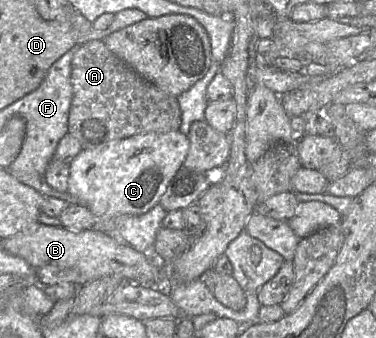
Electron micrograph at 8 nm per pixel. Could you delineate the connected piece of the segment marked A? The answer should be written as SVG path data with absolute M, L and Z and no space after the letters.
M92 40L79 45L79 48L74 53L71 62L71 85L73 90L73 96L68 113L68 132L79 141L79 143L82 146L82 150L94 149L97 147L107 145L112 141L128 138L142 133L166 133L170 131L179 131L181 125L181 110L179 107L178 98L165 93L157 86L155 86L153 83L143 78L134 69L125 64L120 58L118 58L114 53L112 53L101 40Z

